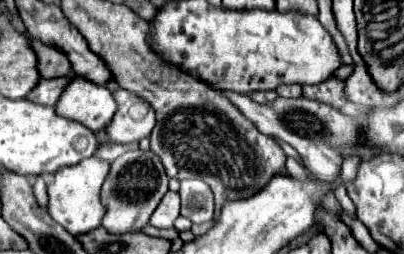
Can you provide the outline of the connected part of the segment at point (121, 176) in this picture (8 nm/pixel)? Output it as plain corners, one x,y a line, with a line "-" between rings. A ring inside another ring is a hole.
136,150
122,154
112,162
110,172
102,184
100,194
102,194
102,204
106,208
106,214
102,218
102,228
106,228
112,234
142,230
166,192
168,192
168,176
158,156
154,156
154,152

